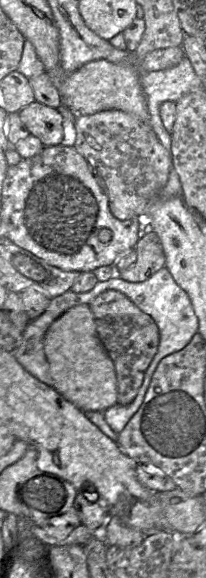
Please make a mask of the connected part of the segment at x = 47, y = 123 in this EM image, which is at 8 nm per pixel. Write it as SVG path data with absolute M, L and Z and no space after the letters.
M34 101L18 115L29 133L45 147L63 145L65 142L64 119L58 109Z

